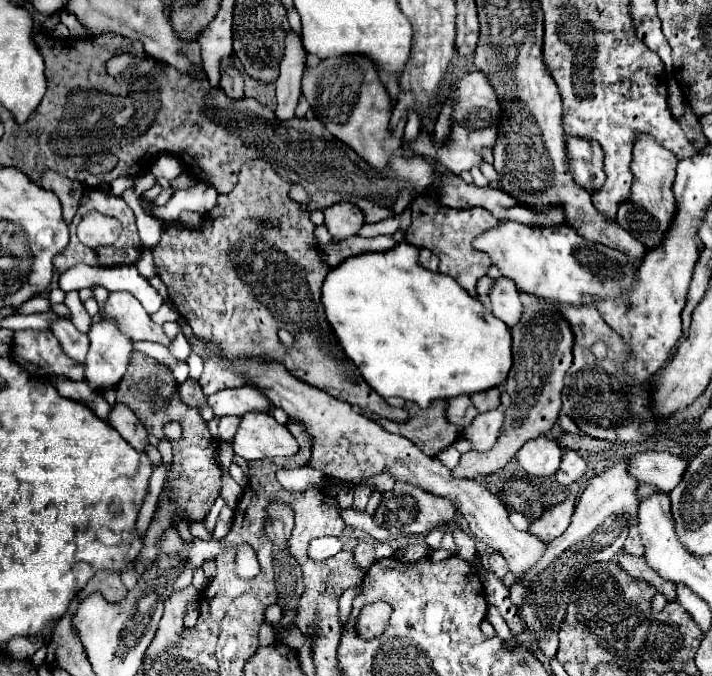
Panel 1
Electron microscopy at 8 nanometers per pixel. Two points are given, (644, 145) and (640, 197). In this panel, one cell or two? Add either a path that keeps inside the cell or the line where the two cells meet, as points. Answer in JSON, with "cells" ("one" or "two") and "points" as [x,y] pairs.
{"cells":"one","points":[[651,171]]}

